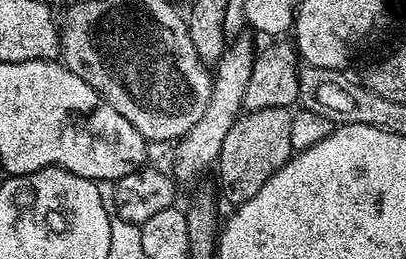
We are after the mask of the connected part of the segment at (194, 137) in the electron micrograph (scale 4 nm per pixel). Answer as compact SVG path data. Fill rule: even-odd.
M246 35L240 36L239 39L231 38L227 42L226 52L218 58L212 71L214 92L208 101L208 109L204 109L204 117L200 117L200 121L192 125L192 129L188 129L188 133L177 140L172 175L179 184L192 182L201 167L213 168L217 164L224 137L243 114L244 93L248 89L248 77L252 77L256 58L256 46L254 47L253 41L249 39L251 36Z

